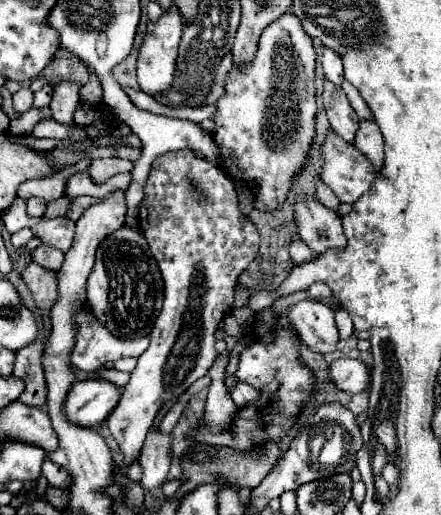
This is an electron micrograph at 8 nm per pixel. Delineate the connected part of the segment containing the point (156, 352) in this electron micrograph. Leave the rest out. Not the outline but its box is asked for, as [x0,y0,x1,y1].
[108,149,260,477]

